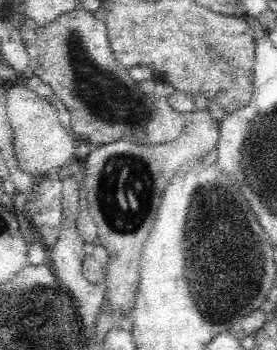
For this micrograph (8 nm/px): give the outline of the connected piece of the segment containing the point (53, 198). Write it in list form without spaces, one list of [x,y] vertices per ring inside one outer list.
[[[54,173],[42,176],[36,180],[32,192],[27,195],[24,208],[31,215],[33,226],[41,232],[40,240],[45,242],[48,250],[57,242],[62,226],[64,224],[62,212],[62,181]]]

